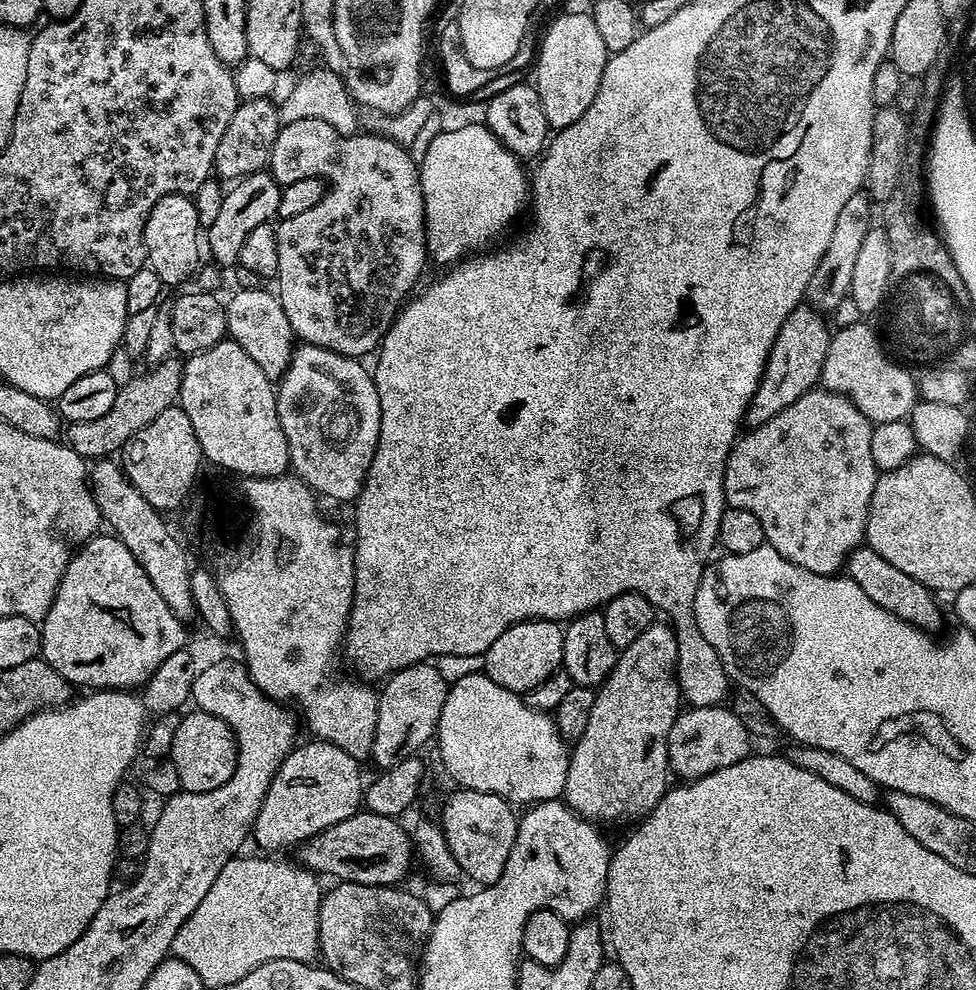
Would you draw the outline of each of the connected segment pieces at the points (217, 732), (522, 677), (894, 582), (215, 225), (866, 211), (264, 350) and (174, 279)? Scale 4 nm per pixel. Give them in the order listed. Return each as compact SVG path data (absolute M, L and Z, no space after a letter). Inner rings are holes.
M199 710L191 711L185 711L181 715L178 730L174 733L170 753L172 765L174 770L178 770L178 782L183 791L218 790L218 786L226 786L226 782L230 782L236 769L237 733L232 732L222 718L214 718L214 714L206 714Z
M524 620L506 629L482 657L483 671L506 690L525 693L546 682L563 665L564 628L555 620Z
M867 546L856 548L848 556L846 575L855 584L860 584L862 590L866 590L871 600L882 610L892 612L898 618L902 618L907 624L912 624L929 634L935 633L935 628L940 624L940 608L936 605L933 589L927 588L922 582L910 578L898 566L890 566L882 554Z
M261 170L242 176L225 191L222 198L222 207L219 208L217 216L212 224L206 228L206 252L213 261L220 266L231 266L240 259L242 242L250 235L250 230L267 224L277 219L276 211L280 201L281 185L267 170Z
M863 191L856 192L846 206L842 206L842 214L838 214L838 222L834 222L834 234L830 234L830 246L826 246L826 254L822 254L822 262L814 270L814 278L810 278L810 286L806 297L811 307L824 314L835 313L836 307L849 299L850 278L854 278L854 265L858 259L858 250L866 238L872 220L873 201Z
M241 288L231 293L232 297L226 300L227 335L234 342L238 342L238 346L242 346L242 350L246 350L250 358L254 358L254 363L261 368L262 374L266 374L268 380L276 382L292 361L294 337L290 322L286 318L286 310L282 310L280 305L279 295L272 293L271 296L266 288Z
M166 196L148 212L144 231L144 245L148 251L147 267L158 274L161 285L180 284L191 277L201 263L202 244L196 239L202 236L196 201L190 196ZM200 260L200 261L199 261ZM197 263L197 264L196 264Z

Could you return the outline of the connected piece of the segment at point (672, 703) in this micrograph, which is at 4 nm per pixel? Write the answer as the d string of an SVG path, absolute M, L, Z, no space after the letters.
M654 622L617 655L614 670L596 692L594 707L590 709L590 719L586 722L582 738L575 740L570 748L562 799L572 811L600 826L612 824L615 820L639 821L656 809L670 787L668 739L670 726L674 726L682 711L682 697L676 684L676 633L667 623L660 623Z

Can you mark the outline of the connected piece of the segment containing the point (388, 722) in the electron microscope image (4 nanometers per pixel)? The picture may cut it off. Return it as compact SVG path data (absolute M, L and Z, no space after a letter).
M425 662L406 666L392 673L383 681L384 689L379 689L378 695L378 726L374 730L374 746L372 747L371 763L377 764L377 769L398 766L408 756L415 756L420 747L428 739L437 735L440 727L442 706L446 702L450 684L435 668L435 663Z

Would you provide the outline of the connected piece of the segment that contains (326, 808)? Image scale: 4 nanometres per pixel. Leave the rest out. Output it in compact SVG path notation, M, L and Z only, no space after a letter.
M312 738L309 741L309 744L301 743L293 747L292 753L280 763L280 769L274 774L270 782L270 790L266 790L266 798L258 810L258 818L252 828L251 839L256 840L257 846L260 847L257 849L267 850L272 854L279 853L276 852L279 848L295 849L305 838L316 836L322 830L361 811L366 791L365 781L360 781L361 761L350 758L346 750L338 750L338 746L325 740Z

